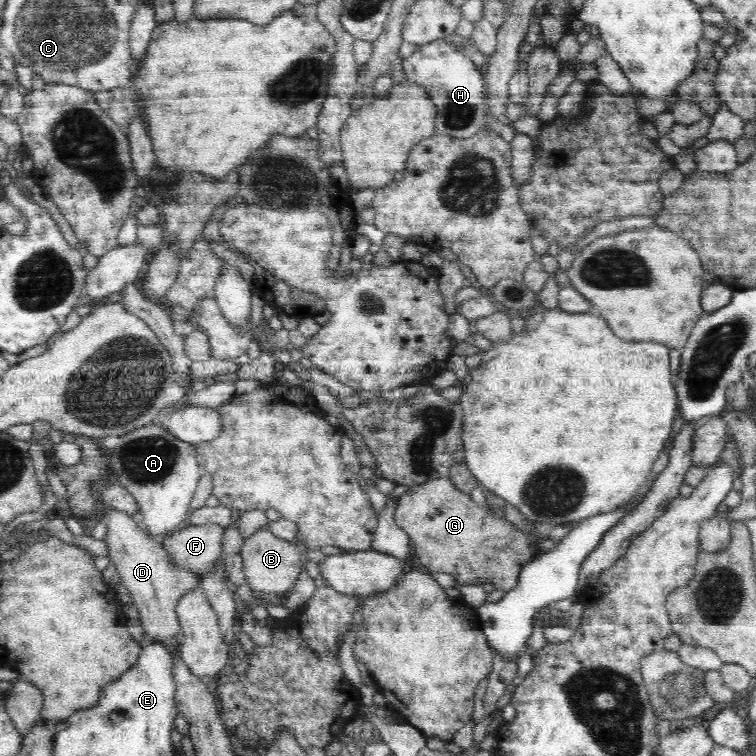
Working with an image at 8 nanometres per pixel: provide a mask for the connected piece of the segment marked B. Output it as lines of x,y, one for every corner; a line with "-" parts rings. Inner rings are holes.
268,524
259,528
243,542
240,554
245,580
251,590
256,590
256,592
272,592
284,597
291,592
301,573
302,557
297,545
292,541
274,536

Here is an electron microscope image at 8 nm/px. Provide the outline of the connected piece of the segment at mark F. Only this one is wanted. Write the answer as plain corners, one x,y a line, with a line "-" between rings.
219,524
187,525
160,539
160,543
177,568
201,576
209,564
222,560
221,542
226,527

